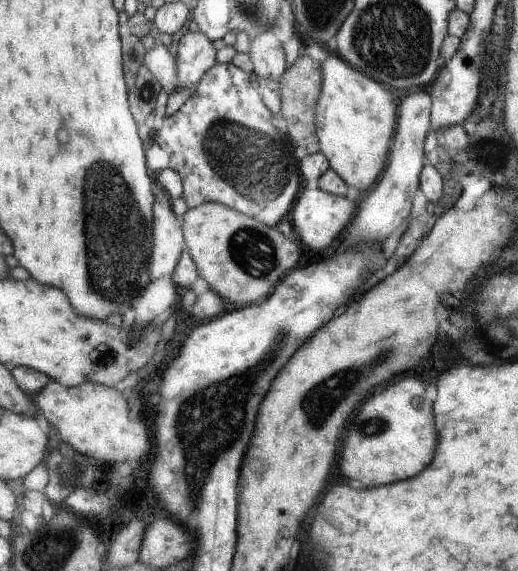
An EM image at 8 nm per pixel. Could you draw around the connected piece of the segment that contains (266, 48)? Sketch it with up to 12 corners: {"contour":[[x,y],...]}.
{"contour":[[271,30],[250,39],[247,55],[258,80],[278,80],[287,68]]}

